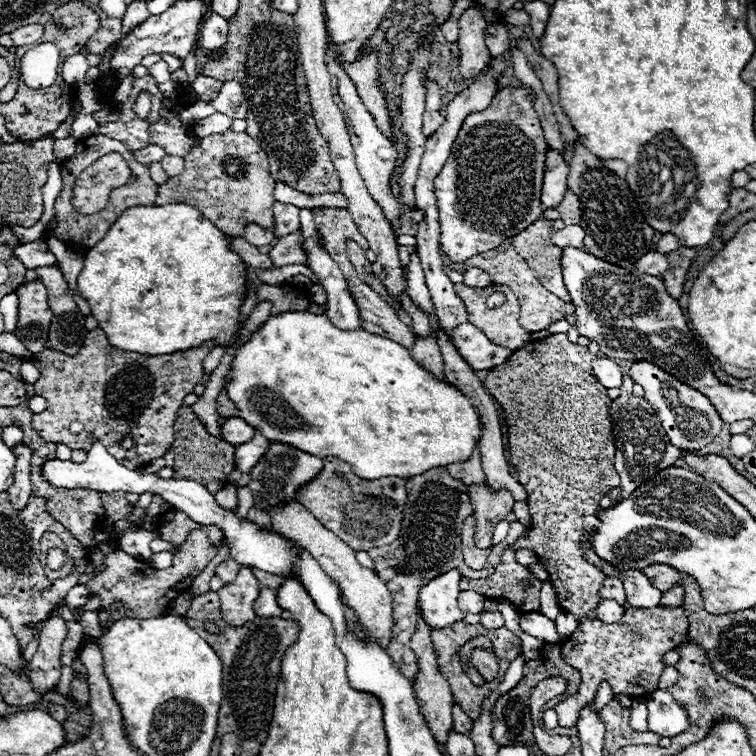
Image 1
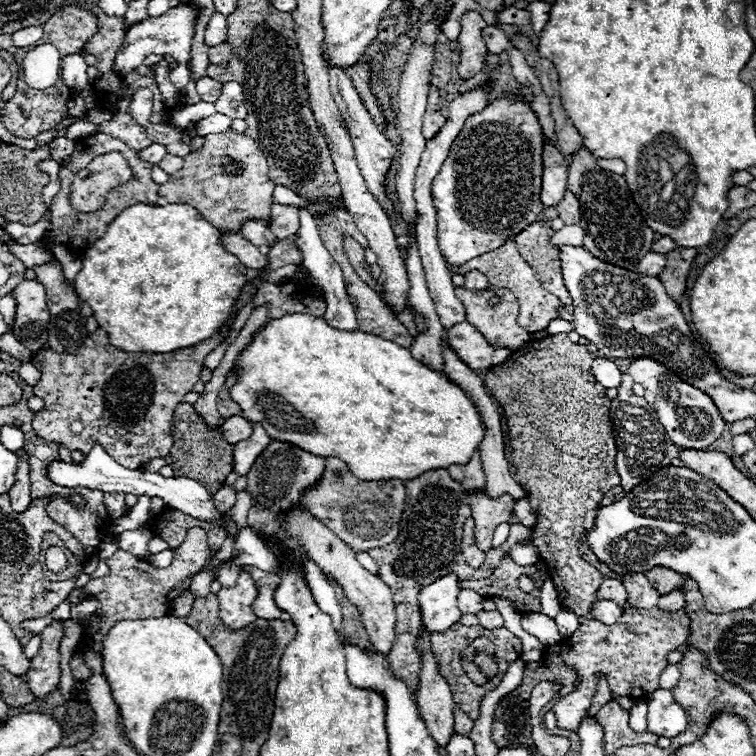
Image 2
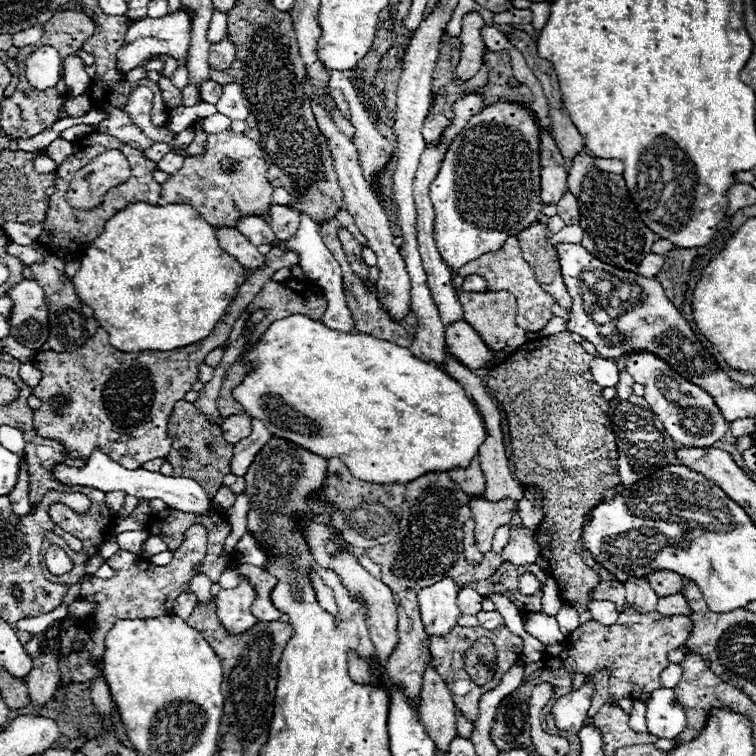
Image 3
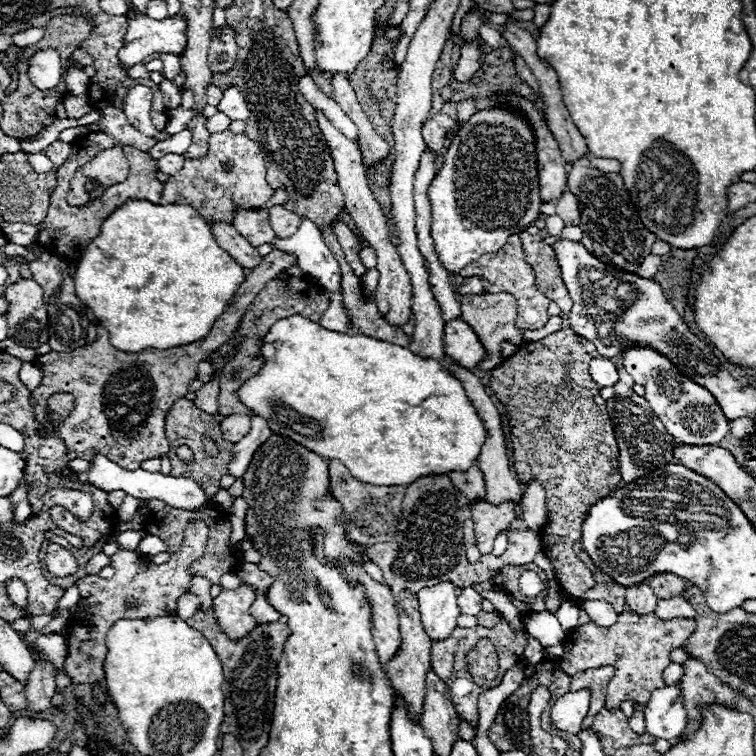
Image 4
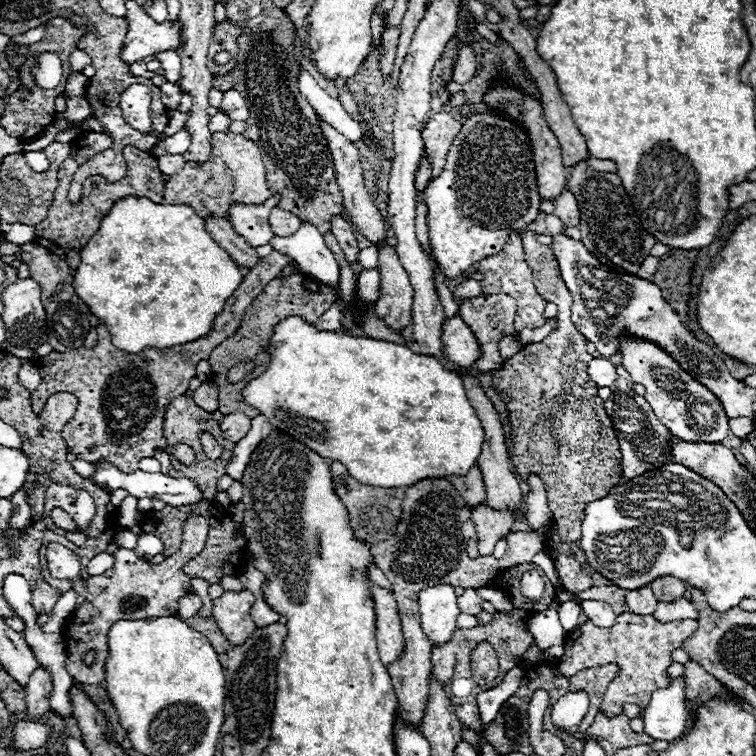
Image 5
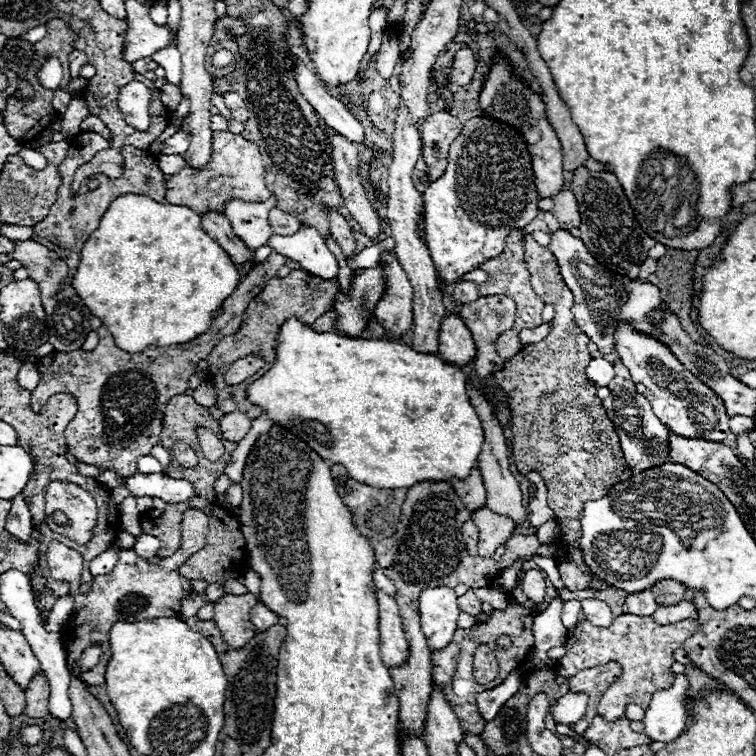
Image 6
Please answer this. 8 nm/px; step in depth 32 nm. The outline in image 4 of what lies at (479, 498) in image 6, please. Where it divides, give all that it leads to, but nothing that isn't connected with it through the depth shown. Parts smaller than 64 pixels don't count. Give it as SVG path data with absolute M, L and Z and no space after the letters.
M478 462L472 464L474 472L450 472L450 480L454 482L454 486L458 490L462 490L462 494L474 502L474 500L482 500L484 498L484 476L478 468Z

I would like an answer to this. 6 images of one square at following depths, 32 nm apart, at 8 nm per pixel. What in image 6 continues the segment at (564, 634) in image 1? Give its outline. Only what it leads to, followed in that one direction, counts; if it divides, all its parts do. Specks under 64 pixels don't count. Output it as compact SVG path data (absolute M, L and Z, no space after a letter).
M568 600L562 606L562 624L566 628L574 628L580 620L580 602L578 600Z

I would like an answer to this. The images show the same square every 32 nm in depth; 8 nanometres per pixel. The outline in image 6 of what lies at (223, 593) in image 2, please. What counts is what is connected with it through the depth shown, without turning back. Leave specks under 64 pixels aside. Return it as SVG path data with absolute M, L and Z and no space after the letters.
M250 592L240 596L224 594L214 602L214 622L232 648L240 648L254 636L254 624L250 620L250 608L254 604L256 596Z

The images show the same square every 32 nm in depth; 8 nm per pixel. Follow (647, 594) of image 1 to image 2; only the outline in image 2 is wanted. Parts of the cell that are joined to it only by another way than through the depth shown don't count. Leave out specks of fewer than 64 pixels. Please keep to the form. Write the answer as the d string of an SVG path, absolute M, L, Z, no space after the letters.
M628 572L622 576L624 588L626 588L626 596L628 596L628 604L632 608L656 608L660 594L658 590L654 590L648 582L648 578L640 572Z

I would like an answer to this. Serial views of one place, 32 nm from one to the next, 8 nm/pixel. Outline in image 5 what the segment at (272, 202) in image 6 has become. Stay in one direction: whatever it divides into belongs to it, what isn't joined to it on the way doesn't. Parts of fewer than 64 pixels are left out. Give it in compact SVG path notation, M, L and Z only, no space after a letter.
M274 194L266 204L260 206L244 206L244 204L234 204L230 208L230 222L234 224L234 230L244 236L244 240L252 246L258 248L262 244L268 244L274 238L274 232L268 224L268 214L274 204L282 200L282 194Z

